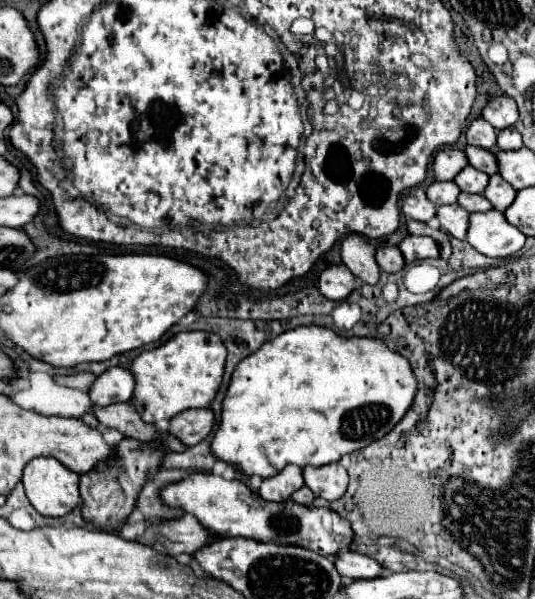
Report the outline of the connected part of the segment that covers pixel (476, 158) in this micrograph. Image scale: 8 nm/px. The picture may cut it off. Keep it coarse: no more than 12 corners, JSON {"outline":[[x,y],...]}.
{"outline":[[469,145],[469,165],[487,175],[499,171],[493,151]]}

